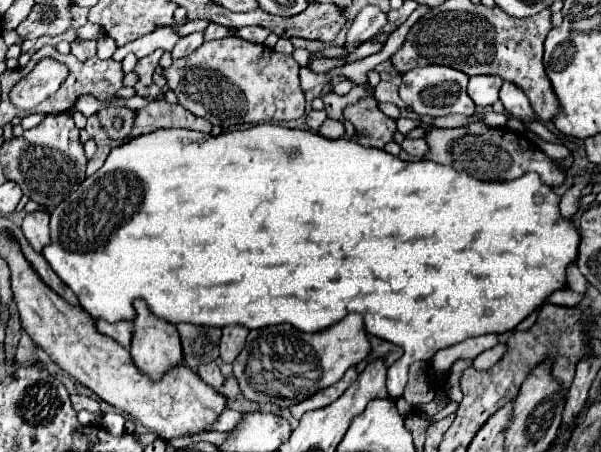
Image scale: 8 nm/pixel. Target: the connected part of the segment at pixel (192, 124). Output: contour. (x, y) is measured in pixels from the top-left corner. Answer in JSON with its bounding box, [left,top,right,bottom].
[128,101,212,139]

